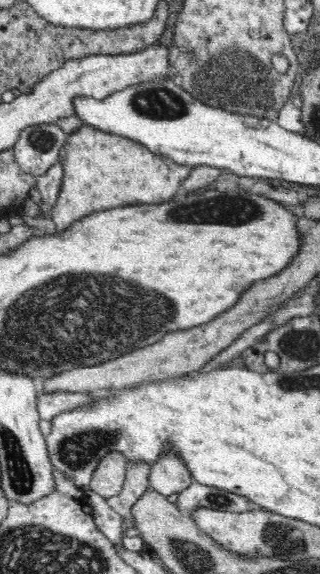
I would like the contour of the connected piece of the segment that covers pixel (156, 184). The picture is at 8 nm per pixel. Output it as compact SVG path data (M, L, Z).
M82 125L82 129L68 137L62 157L62 173L62 189L56 205L50 209L50 217L56 223L58 233L64 233L72 223L96 211L110 211L134 203L172 201L176 199L178 187L190 179L192 169L170 157L152 153L136 141Z

